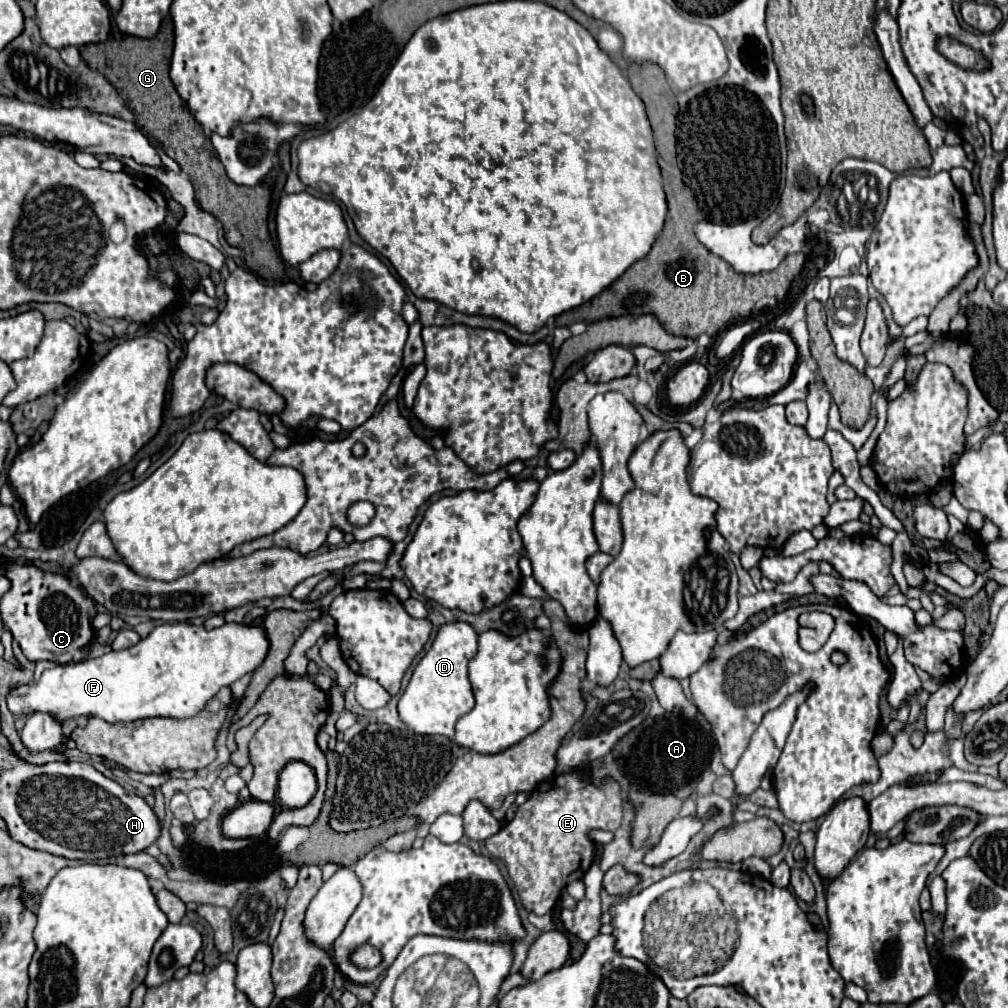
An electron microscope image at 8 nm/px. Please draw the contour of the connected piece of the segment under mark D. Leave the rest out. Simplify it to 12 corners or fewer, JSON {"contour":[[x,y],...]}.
{"contour":[[444,623],[398,701],[418,735],[454,735],[474,709],[478,633]]}

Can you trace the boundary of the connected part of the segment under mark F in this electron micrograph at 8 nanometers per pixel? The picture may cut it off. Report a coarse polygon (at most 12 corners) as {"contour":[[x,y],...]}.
{"contour":[[156,627],[46,669],[12,713],[186,719],[262,665],[262,627]]}

